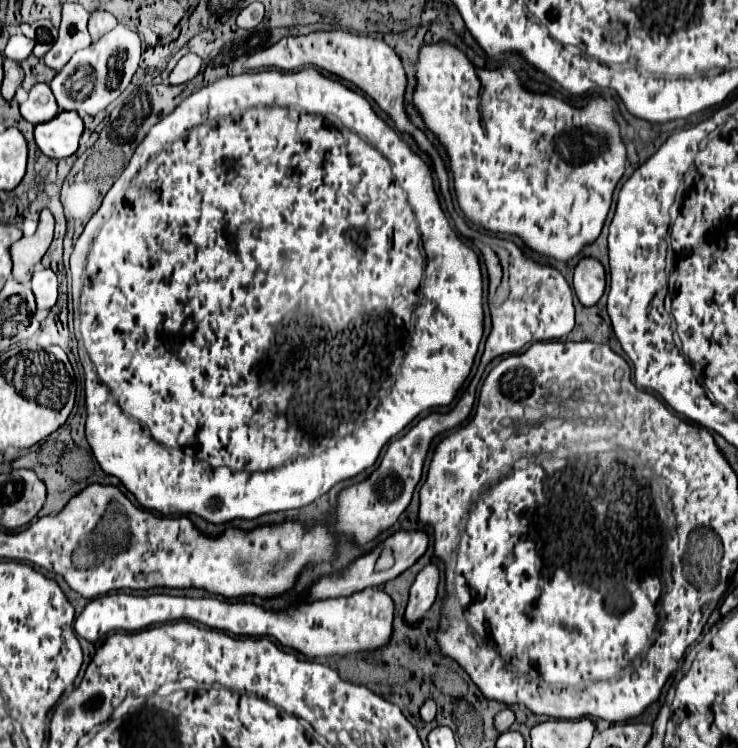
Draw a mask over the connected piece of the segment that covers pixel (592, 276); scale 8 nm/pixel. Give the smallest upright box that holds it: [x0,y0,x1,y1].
[573,258,605,306]

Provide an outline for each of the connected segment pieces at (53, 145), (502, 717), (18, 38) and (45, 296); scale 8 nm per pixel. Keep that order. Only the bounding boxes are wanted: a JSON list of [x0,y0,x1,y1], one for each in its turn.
[[35,112,83,158],[495,708,515,732],[5,34,35,62],[31,268,57,310]]

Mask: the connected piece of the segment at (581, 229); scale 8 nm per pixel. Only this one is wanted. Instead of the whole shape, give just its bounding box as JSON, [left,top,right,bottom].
[415,42,627,260]

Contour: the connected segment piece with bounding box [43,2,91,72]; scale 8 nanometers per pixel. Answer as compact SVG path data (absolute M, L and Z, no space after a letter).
M71 2L63 4L59 38L53 44L53 48L43 56L49 68L59 72L77 50L87 48L91 44L91 38L87 32L87 20L89 20L89 12L81 4L71 4Z

